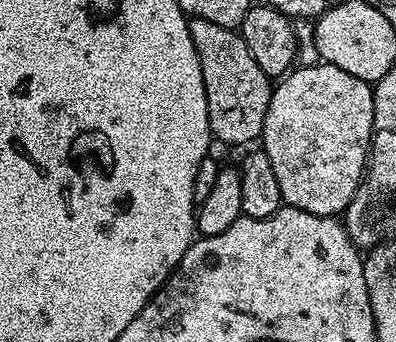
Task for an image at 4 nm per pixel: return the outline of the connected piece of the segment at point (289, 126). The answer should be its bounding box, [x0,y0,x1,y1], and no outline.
[259,63,373,217]

